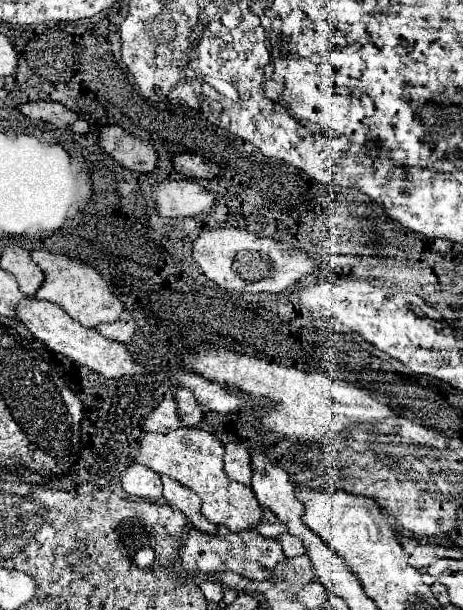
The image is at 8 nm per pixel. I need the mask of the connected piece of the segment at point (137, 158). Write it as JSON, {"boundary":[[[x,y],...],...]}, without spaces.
{"boundary":[[[104,126],[100,130],[100,146],[108,152],[118,164],[136,170],[136,172],[152,172],[158,162],[156,148],[120,126]]]}

